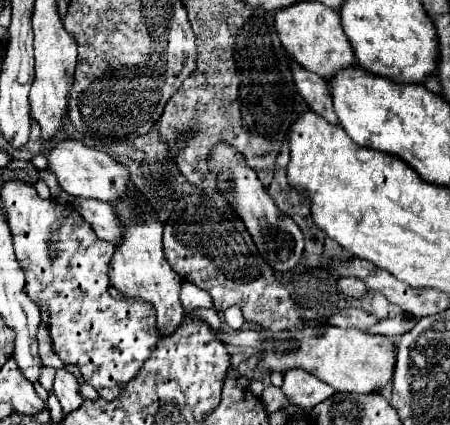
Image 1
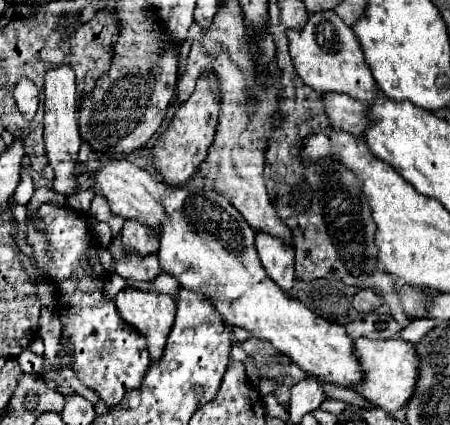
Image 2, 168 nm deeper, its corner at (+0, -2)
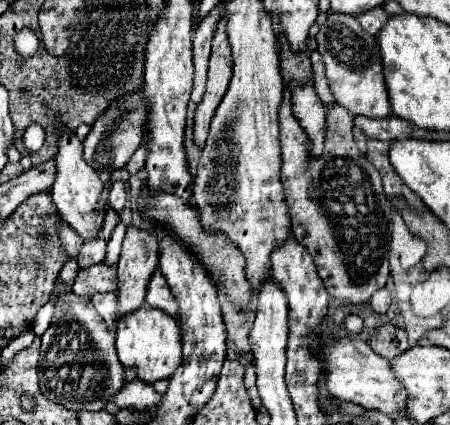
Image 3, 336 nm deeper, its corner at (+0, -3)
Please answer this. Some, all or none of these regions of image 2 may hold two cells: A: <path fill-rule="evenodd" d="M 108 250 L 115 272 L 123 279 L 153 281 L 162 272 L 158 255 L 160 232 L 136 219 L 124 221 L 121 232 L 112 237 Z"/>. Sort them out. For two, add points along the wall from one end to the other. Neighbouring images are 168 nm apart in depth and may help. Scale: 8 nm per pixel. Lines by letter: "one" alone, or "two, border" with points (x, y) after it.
A: two, border (121, 231), (122, 243), (127, 248), (131, 248), (141, 254), (155, 253)

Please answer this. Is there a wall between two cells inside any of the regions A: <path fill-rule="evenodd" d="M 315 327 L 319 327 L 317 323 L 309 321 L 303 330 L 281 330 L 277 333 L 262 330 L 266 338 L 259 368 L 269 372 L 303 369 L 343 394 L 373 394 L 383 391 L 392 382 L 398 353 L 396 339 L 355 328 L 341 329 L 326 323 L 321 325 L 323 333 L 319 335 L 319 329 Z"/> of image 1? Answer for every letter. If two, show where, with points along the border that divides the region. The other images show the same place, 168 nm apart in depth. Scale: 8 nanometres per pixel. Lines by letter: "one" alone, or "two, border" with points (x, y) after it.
A: one

